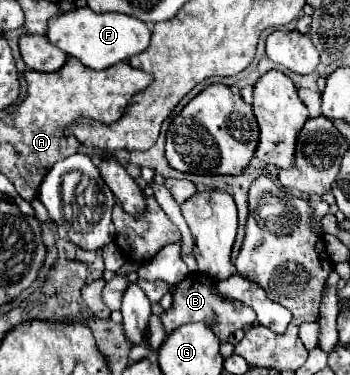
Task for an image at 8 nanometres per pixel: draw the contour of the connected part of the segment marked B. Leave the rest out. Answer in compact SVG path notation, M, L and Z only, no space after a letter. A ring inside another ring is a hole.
M188 274L180 284L176 284L176 288L174 288L174 304L170 306L170 310L166 310L162 314L162 322L164 322L166 334L170 334L172 330L176 330L178 326L188 324L188 322L204 322L214 330L214 334L220 338L220 342L228 342L228 336L232 332L236 332L240 328L250 328L256 322L256 314L246 304L222 296L216 290L216 282L210 280L208 276L204 276L204 274Z

